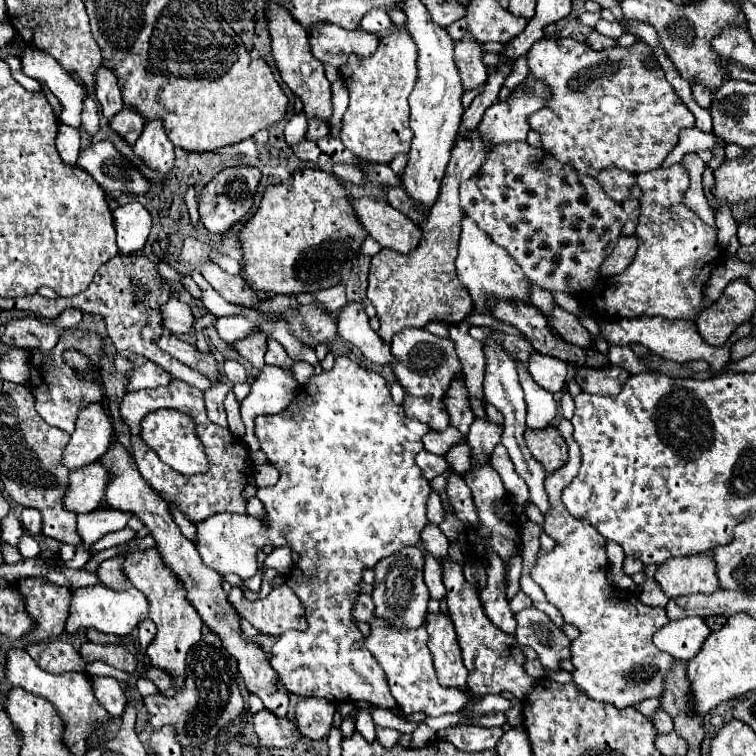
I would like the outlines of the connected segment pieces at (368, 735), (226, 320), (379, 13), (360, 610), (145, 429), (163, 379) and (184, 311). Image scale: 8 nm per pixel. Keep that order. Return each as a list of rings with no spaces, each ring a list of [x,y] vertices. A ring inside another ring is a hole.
[[[361,709],[361,711],[357,713],[355,729],[357,729],[367,741],[373,741],[373,739],[375,739],[375,723],[373,723],[373,717],[371,717],[371,711],[369,711],[369,709]]]
[[[219,317],[215,323],[215,329],[219,337],[229,345],[237,339],[243,339],[251,331],[259,331],[259,327],[249,323],[245,317]]]
[[[371,9],[361,19],[361,29],[367,31],[367,33],[387,33],[387,31],[393,29],[393,23],[383,9]]]
[[[359,595],[361,599],[357,601],[357,611],[355,611],[355,619],[357,621],[371,621],[371,617],[375,615],[375,603],[373,603],[373,599],[371,599],[371,595]]]
[[[171,409],[151,411],[145,415],[141,423],[139,437],[159,455],[163,463],[173,467],[181,475],[199,475],[205,473],[209,467],[207,455],[203,453],[203,443],[199,443],[195,435],[195,421],[191,419],[191,415],[183,415],[181,411],[171,411]]]
[[[147,361],[141,367],[135,367],[127,385],[127,391],[135,391],[135,389],[155,389],[161,385],[171,383],[171,375],[167,375],[167,371],[163,371],[161,367],[157,367],[155,363]]]
[[[171,297],[165,307],[163,307],[163,325],[179,335],[179,333],[189,333],[193,329],[193,321],[195,321],[195,315],[191,311],[191,307],[183,301],[179,301],[177,297]]]

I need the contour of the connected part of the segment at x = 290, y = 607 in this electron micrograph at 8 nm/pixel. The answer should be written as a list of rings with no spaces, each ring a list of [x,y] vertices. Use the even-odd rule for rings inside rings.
[[[285,583],[275,585],[267,597],[255,601],[249,601],[239,587],[231,587],[229,603],[243,619],[247,619],[265,635],[279,637],[289,629],[303,631],[307,627],[305,607],[293,589]]]

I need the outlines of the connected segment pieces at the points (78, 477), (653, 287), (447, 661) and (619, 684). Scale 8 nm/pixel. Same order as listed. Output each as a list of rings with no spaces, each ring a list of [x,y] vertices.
[[[97,459],[95,463],[73,471],[69,479],[71,485],[63,499],[65,507],[75,513],[89,513],[103,503],[103,495],[107,491],[107,483],[111,481],[111,473]]]
[[[675,163],[671,167],[659,167],[647,173],[637,175],[637,185],[643,189],[643,197],[641,197],[641,223],[637,225],[635,235],[639,235],[641,245],[635,253],[633,263],[615,277],[600,278],[595,287],[581,294],[577,299],[577,295],[569,295],[569,293],[553,293],[555,303],[569,311],[575,313],[580,319],[583,316],[581,307],[586,306],[599,317],[637,317],[637,315],[659,315],[665,319],[695,319],[701,311],[703,311],[703,293],[705,287],[709,283],[711,271],[717,265],[717,257],[723,255],[721,253],[721,245],[717,239],[717,227],[709,227],[705,225],[695,213],[691,213],[685,205],[683,205],[683,193],[689,187],[689,175],[687,175],[687,167],[683,163]]]
[[[443,611],[427,613],[427,633],[439,683],[445,687],[465,687],[467,669],[463,665],[455,625],[449,615]]]
[[[561,419],[559,431],[567,439],[569,459],[567,459],[567,463],[559,471],[553,471],[545,479],[545,489],[547,489],[549,501],[553,503],[553,511],[549,515],[545,515],[545,525],[543,525],[543,531],[557,541],[557,547],[553,551],[549,551],[549,553],[539,551],[537,565],[533,567],[531,577],[533,577],[535,583],[541,585],[541,589],[547,595],[547,601],[553,603],[561,611],[565,623],[571,623],[571,625],[575,625],[581,631],[579,637],[571,643],[571,653],[573,653],[571,661],[575,665],[575,671],[573,671],[575,685],[579,689],[583,689],[587,695],[591,695],[593,699],[597,699],[597,701],[605,701],[605,703],[615,705],[617,709],[625,709],[625,707],[637,705],[637,703],[641,703],[645,699],[663,695],[665,675],[667,675],[667,671],[671,671],[671,663],[675,663],[675,659],[671,655],[659,651],[657,647],[653,651],[651,637],[653,637],[653,629],[659,631],[659,627],[669,623],[669,617],[667,617],[663,607],[649,607],[649,605],[641,603],[637,593],[635,595],[621,595],[621,593],[615,593],[615,589],[611,589],[611,585],[607,581],[605,539],[587,521],[581,521],[581,519],[575,519],[573,515],[569,515],[569,511],[561,503],[561,491],[577,475],[579,463],[581,463],[581,455],[579,455],[577,443],[571,437],[573,425],[571,425],[569,419]]]

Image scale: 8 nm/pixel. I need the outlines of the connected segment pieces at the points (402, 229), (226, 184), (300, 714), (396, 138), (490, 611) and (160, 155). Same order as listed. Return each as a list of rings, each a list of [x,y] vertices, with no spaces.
[[[351,199],[355,213],[367,233],[383,247],[407,253],[421,243],[421,227],[389,203],[373,199]]]
[[[245,165],[229,167],[221,171],[219,175],[215,175],[215,179],[211,179],[203,187],[201,197],[199,197],[199,215],[201,215],[201,223],[205,225],[205,229],[213,235],[223,235],[235,223],[239,223],[253,207],[253,197],[257,193],[259,181],[261,181],[261,171],[255,167],[245,167]]]
[[[307,697],[295,707],[297,727],[301,735],[309,739],[323,739],[333,725],[333,715],[335,705],[319,697]]]
[[[405,27],[379,37],[379,47],[373,55],[351,59],[339,69],[341,79],[349,89],[349,107],[343,115],[341,141],[355,155],[367,161],[389,165],[395,155],[407,153],[411,143],[409,127],[409,93],[417,81],[417,48]]]
[[[487,553],[487,585],[479,591],[485,615],[505,633],[515,633],[515,613],[509,609],[509,601],[505,597],[503,583],[503,561],[495,553]]]
[[[163,119],[147,121],[133,149],[151,169],[157,169],[161,173],[169,173],[173,169],[175,153],[173,143],[167,139]]]

